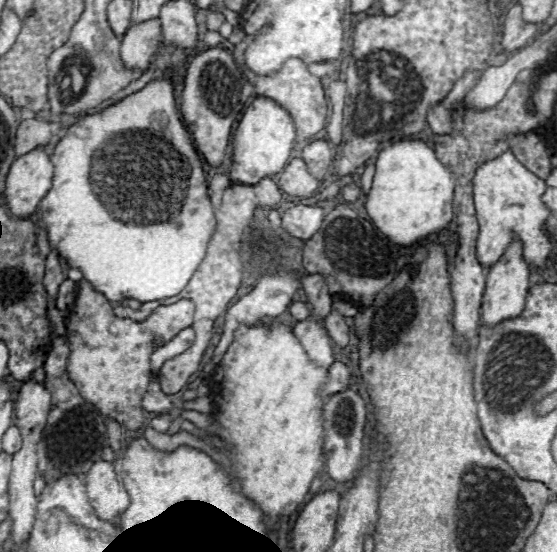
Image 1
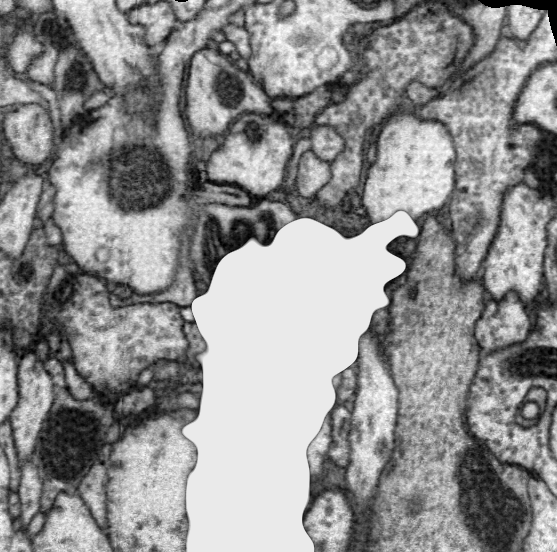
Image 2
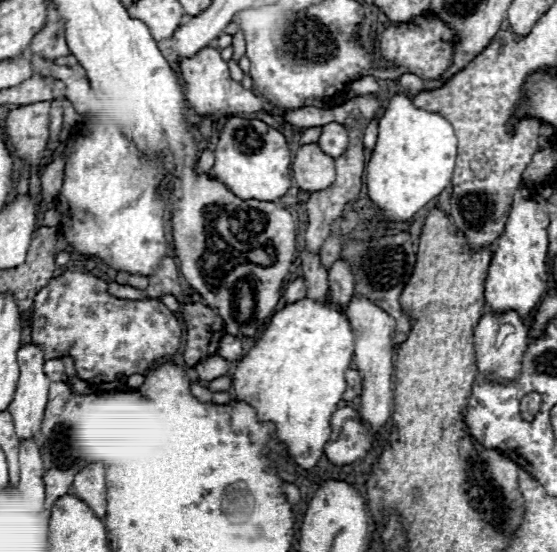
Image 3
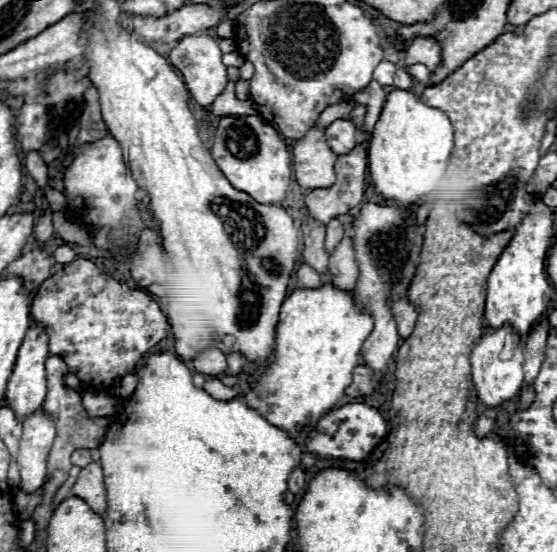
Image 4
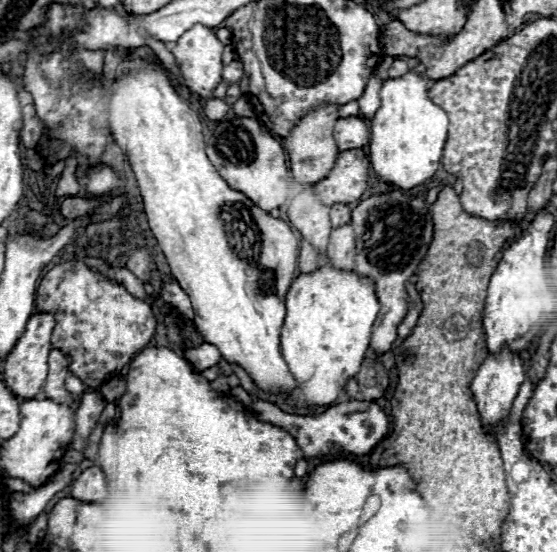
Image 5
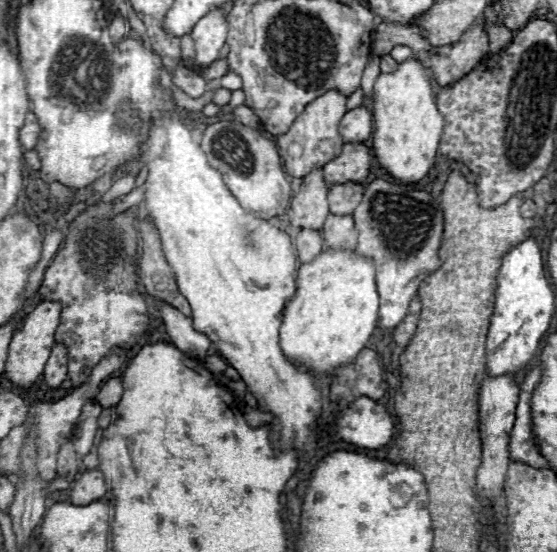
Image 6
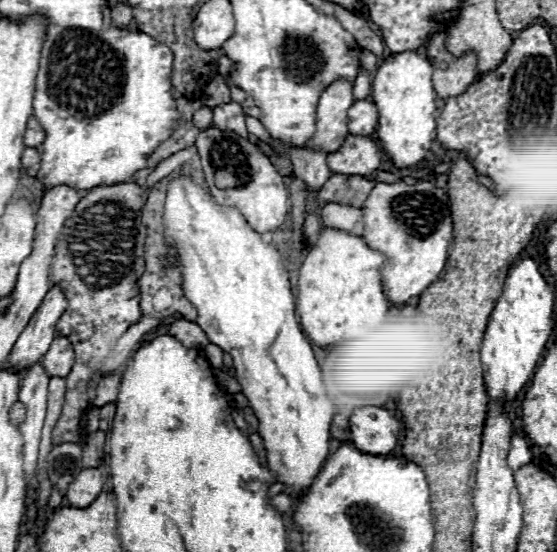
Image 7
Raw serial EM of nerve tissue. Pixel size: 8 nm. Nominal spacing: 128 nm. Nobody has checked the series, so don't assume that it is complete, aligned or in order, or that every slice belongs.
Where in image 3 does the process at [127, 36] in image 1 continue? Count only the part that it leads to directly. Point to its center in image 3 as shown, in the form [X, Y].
[162, 14]

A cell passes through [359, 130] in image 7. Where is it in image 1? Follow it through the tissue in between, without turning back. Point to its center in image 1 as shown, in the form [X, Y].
[319, 156]

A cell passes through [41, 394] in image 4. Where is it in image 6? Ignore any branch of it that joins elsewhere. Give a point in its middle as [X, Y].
[30, 347]

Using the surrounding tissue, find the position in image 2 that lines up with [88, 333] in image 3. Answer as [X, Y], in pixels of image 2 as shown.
[88, 333]

